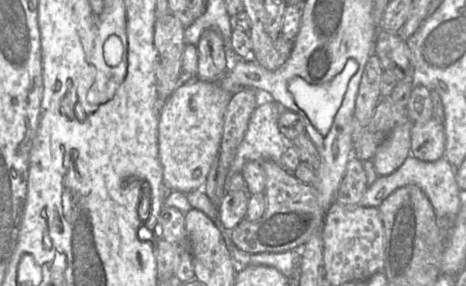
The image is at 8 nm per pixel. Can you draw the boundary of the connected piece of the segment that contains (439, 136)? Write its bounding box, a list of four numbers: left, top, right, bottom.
[411,118,446,162]

